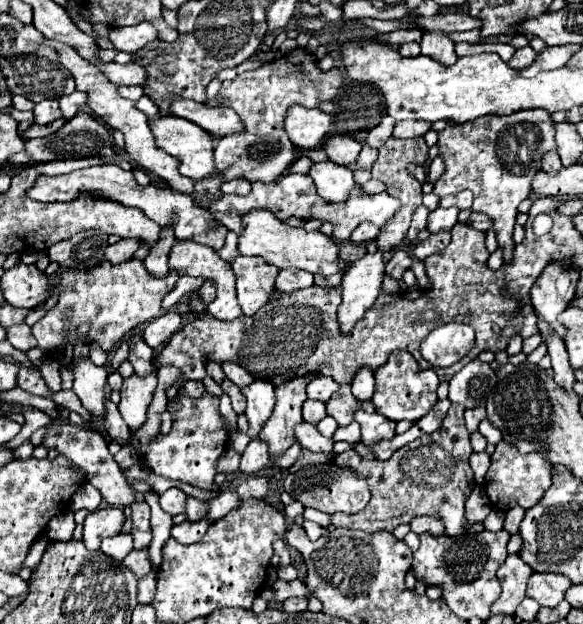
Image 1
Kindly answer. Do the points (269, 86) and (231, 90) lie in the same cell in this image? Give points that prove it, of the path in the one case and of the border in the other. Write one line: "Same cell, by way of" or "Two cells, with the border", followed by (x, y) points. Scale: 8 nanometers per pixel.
Same cell, by way of (250, 92)

